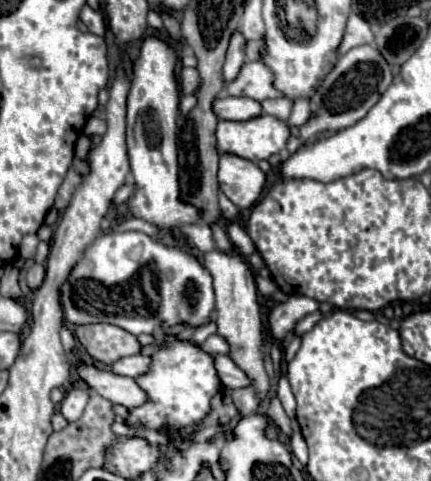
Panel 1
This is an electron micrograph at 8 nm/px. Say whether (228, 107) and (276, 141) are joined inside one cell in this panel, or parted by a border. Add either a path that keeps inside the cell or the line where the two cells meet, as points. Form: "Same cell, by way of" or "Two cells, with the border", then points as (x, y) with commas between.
Two cells, with the border (219, 119), (241, 122), (246, 120), (252, 120), (252, 118), (259, 118), (260, 116), (263, 116), (265, 113)

